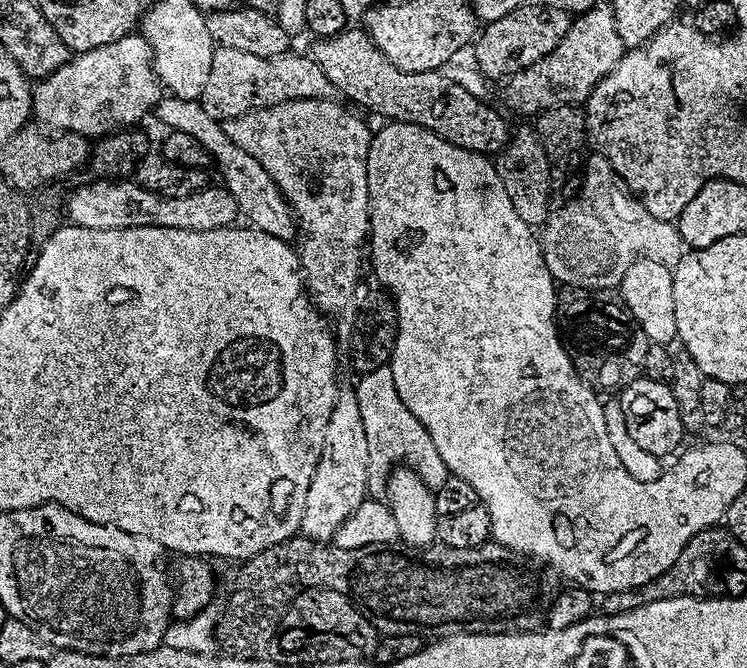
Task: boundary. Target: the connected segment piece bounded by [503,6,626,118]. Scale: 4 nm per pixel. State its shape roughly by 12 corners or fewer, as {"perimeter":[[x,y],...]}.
{"perimeter":[[611,7],[590,8],[550,54],[507,77],[529,118],[583,105],[625,51]]}

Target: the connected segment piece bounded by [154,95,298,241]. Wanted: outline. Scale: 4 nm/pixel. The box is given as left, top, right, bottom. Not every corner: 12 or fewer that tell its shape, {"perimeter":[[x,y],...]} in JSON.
{"perimeter":[[169,95],[154,116],[194,134],[251,227],[291,241],[298,224],[274,178],[199,100]]}

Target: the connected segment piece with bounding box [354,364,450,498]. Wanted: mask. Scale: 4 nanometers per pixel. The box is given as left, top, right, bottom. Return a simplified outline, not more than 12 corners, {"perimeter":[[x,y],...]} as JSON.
{"perimeter":[[388,364],[354,384],[368,496],[407,466],[436,489],[450,475],[434,438],[398,398]]}

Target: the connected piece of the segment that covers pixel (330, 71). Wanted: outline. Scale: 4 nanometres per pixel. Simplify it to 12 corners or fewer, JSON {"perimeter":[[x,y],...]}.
{"perimeter":[[363,27],[315,41],[337,93],[467,152],[510,127],[443,71],[403,72]]}

